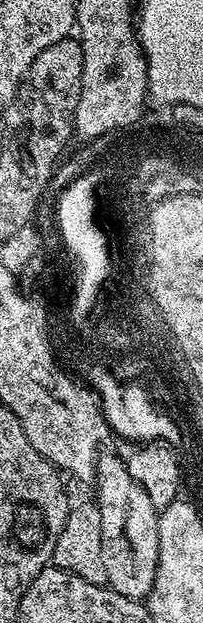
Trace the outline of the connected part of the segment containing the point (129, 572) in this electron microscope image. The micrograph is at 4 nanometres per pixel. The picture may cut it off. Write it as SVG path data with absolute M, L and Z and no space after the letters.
M103 454L97 463L95 482L98 485L96 504L102 516L102 562L106 568L107 584L123 596L143 600L153 588L157 575L159 508L130 475L127 462L122 457Z

